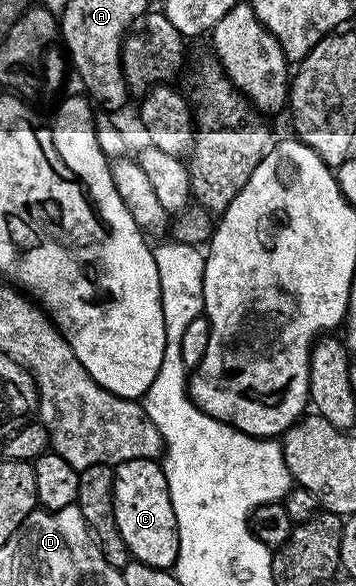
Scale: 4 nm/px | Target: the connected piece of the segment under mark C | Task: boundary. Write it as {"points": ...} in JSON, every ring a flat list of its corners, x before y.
{"points":[[157,459,126,460,115,467,114,516,118,520,118,532,122,532,122,540,126,540,126,548,135,561,159,570,172,570,175,567,178,556,178,528,174,520,174,504,170,504,164,467]]}

